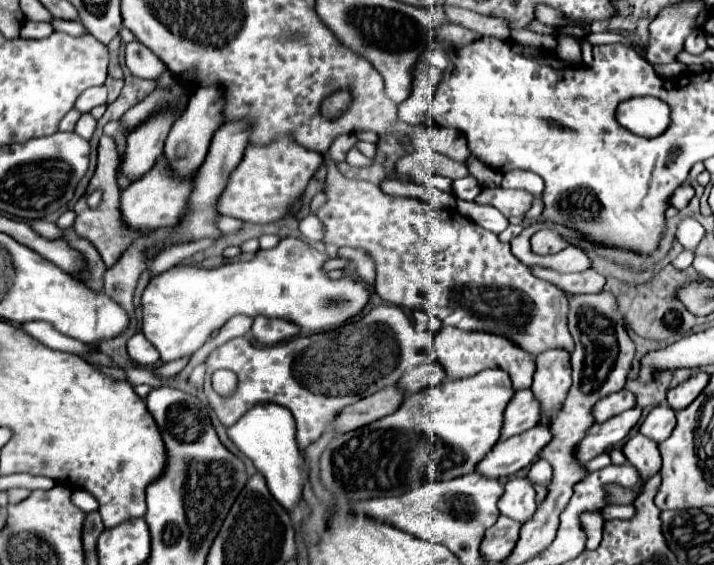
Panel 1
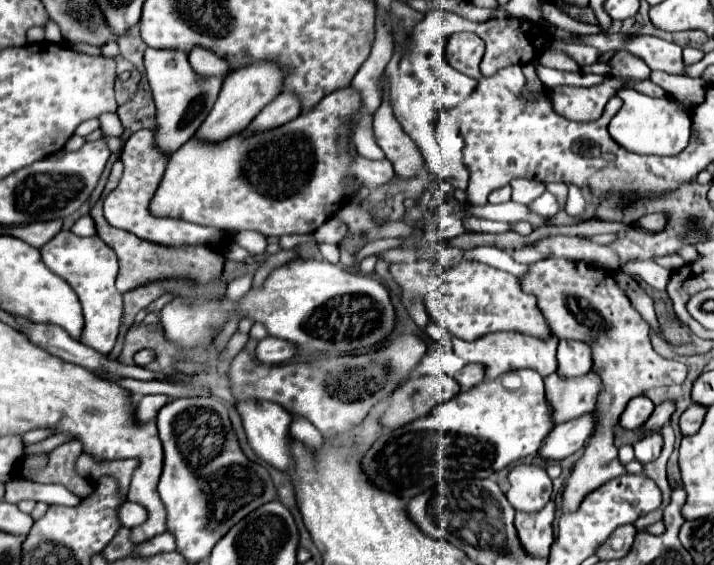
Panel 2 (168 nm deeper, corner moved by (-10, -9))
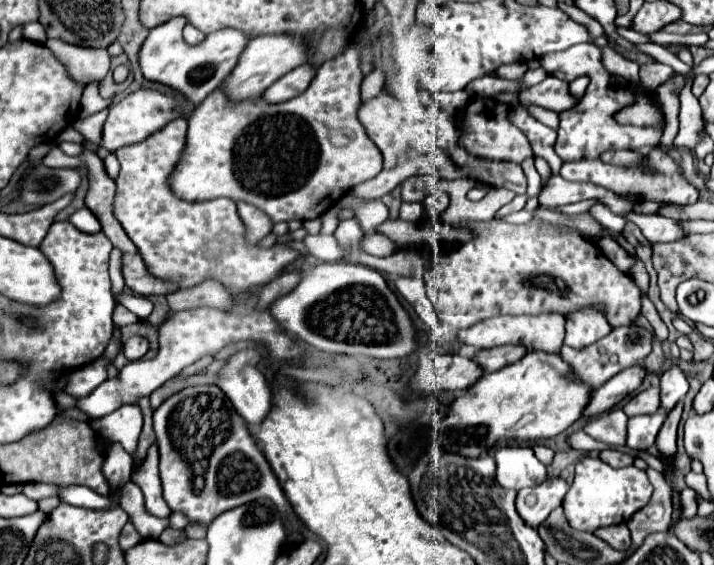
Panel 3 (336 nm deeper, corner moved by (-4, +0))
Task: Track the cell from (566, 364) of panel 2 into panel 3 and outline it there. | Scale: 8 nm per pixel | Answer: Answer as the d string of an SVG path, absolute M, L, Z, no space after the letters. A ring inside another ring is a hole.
M587 305L585 309L567 315L567 333L563 343L579 349L591 345L593 341L599 341L609 333L611 333L611 325L603 309L599 305Z

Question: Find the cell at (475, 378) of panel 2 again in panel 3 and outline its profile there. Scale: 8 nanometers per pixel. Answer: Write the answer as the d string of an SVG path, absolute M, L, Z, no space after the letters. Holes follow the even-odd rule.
M501 345L501 347L493 347L493 349L483 349L483 351L475 353L473 359L485 369L485 373L493 373L493 371L499 371L499 369L519 361L529 351L531 349L525 345Z

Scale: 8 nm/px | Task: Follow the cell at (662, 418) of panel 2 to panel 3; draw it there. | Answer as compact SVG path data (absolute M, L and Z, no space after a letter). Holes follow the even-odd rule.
M673 365L669 371L661 375L661 409L671 411L673 405L677 405L677 401L681 401L687 391L689 391L689 381L683 369Z

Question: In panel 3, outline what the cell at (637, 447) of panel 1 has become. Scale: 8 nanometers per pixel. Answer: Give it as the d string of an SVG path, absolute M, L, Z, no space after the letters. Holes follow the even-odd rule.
M657 411L655 415L637 415L629 419L629 429L627 429L627 445L631 449L647 449L655 445L655 437L665 421L667 413Z

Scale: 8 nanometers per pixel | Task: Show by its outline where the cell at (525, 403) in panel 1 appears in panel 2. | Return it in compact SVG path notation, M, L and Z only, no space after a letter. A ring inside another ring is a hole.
M555 372L545 378L545 396L551 408L551 422L563 424L593 410L599 394L599 378L585 374L583 378L561 380Z

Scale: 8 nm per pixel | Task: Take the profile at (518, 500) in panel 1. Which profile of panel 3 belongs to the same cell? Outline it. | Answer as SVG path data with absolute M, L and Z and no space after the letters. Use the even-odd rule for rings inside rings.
M507 445L497 449L497 481L507 489L523 489L541 483L547 473L545 465L535 457L531 447Z

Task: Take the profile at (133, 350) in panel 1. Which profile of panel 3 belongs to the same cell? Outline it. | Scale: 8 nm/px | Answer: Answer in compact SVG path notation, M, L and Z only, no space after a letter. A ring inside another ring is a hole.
M131 337L123 343L123 353L129 361L141 359L149 351L149 341L145 337Z

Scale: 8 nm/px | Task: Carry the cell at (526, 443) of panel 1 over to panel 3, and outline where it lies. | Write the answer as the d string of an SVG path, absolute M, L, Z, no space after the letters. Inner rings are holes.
M633 365L633 367L623 369L621 373L611 377L603 387L593 391L593 397L591 397L583 415L593 417L603 411L609 411L611 407L621 403L625 397L635 393L639 389L639 385L643 383L645 375L647 375L647 369L641 365Z

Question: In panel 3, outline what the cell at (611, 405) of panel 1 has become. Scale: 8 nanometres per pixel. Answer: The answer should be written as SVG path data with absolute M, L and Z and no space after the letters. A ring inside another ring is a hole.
M649 387L645 391L639 391L635 397L631 397L623 405L623 411L627 413L627 417L635 417L635 415L645 415L645 413L657 413L659 407L661 407L659 387Z

